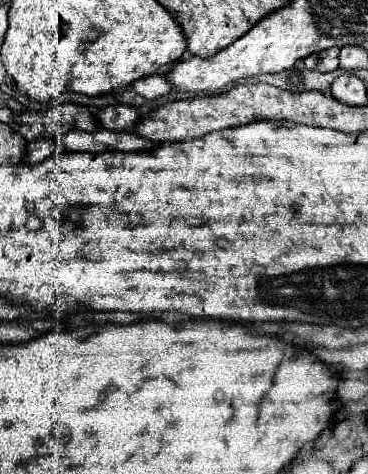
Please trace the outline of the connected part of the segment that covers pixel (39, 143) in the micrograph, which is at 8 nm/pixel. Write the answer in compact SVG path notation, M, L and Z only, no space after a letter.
M37 140L27 143L26 157L30 164L40 163L51 156L54 151L53 143L49 140Z

